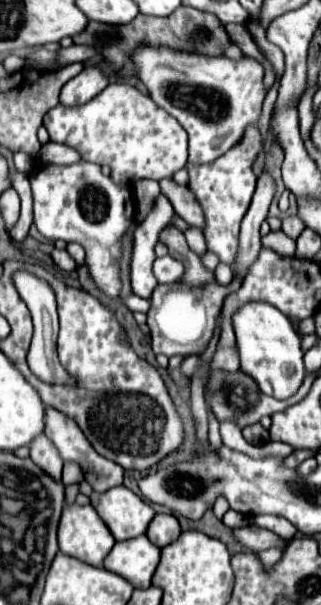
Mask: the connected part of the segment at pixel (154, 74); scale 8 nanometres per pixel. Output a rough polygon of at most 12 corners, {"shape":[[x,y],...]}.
{"shape":[[138,48],[150,98],[208,164],[260,128],[264,68]]}

